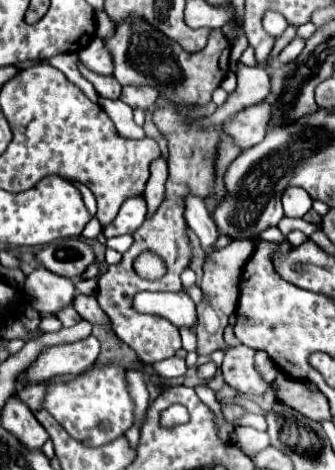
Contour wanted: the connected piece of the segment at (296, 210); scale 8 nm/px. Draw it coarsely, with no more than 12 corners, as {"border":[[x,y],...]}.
{"border":[[303,188],[283,192],[285,216],[301,218],[313,202]]}

